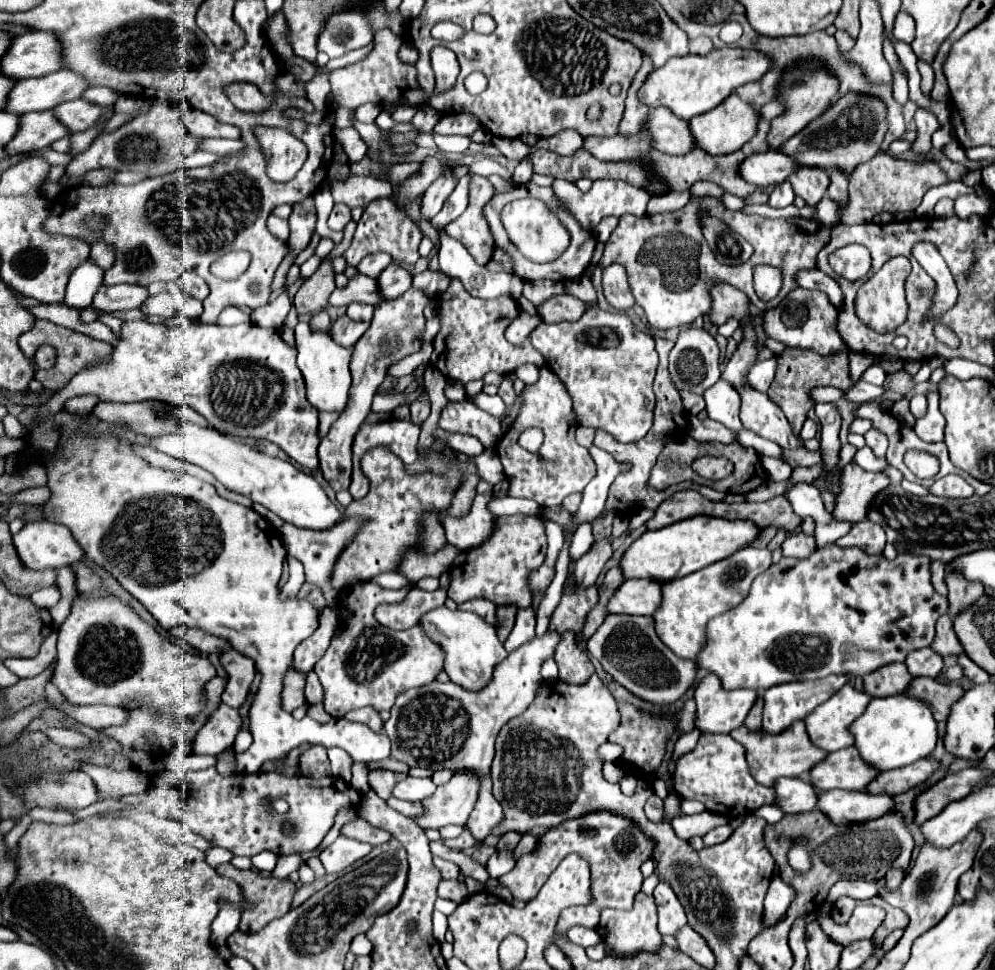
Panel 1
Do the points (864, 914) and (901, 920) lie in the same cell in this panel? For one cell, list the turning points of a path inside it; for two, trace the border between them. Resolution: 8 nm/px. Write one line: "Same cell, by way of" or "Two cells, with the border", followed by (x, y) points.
Two cells, with the border (863, 903), (873, 904), (882, 907), (886, 911), (885, 920), (883, 921), (883, 924), (877, 929), (877, 932), (874, 934), (872, 940)

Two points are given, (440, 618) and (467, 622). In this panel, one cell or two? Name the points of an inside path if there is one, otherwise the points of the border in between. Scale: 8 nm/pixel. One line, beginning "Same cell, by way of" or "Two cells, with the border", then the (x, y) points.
Same cell, by way of (454, 624)

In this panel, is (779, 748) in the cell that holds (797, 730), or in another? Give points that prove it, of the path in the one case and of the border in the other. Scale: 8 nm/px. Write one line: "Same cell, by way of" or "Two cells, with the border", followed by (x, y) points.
Same cell, by way of (795, 739)

